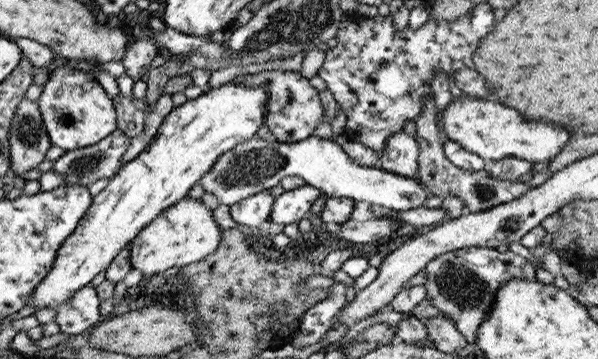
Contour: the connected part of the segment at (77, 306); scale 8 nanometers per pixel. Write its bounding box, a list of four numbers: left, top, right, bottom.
[54,283,100,334]

